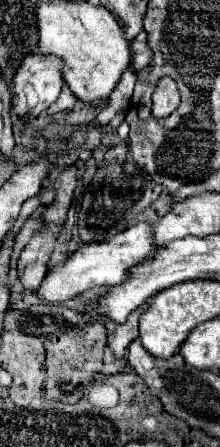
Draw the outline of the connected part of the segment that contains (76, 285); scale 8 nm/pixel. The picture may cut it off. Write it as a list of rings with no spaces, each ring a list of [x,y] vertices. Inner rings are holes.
[[[137,223],[101,243],[83,245],[73,255],[69,255],[63,263],[53,265],[45,275],[41,287],[35,291],[35,295],[45,303],[55,305],[55,303],[65,303],[93,287],[113,287],[117,283],[123,283],[123,279],[127,279],[129,267],[141,263],[143,259],[151,259],[155,251],[157,245],[153,245],[151,227],[147,223]]]

